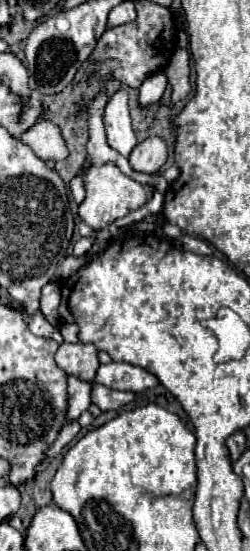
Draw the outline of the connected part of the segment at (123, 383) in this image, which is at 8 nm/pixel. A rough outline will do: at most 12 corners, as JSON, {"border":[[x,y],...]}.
{"border":[[126,362],[102,364],[94,378],[114,390],[142,392],[158,378]]}

